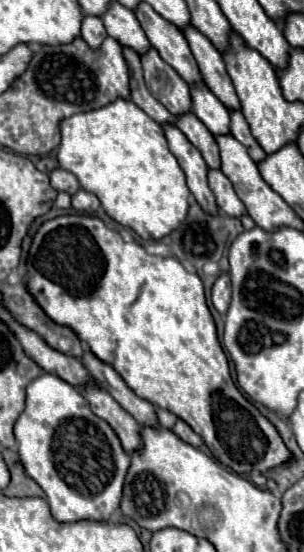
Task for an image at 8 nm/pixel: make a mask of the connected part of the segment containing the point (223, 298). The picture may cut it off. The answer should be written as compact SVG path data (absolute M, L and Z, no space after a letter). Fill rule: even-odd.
M221 274L217 278L217 282L213 284L213 292L211 292L211 302L215 306L215 310L219 314L225 314L231 302L231 286L229 286L229 276Z

